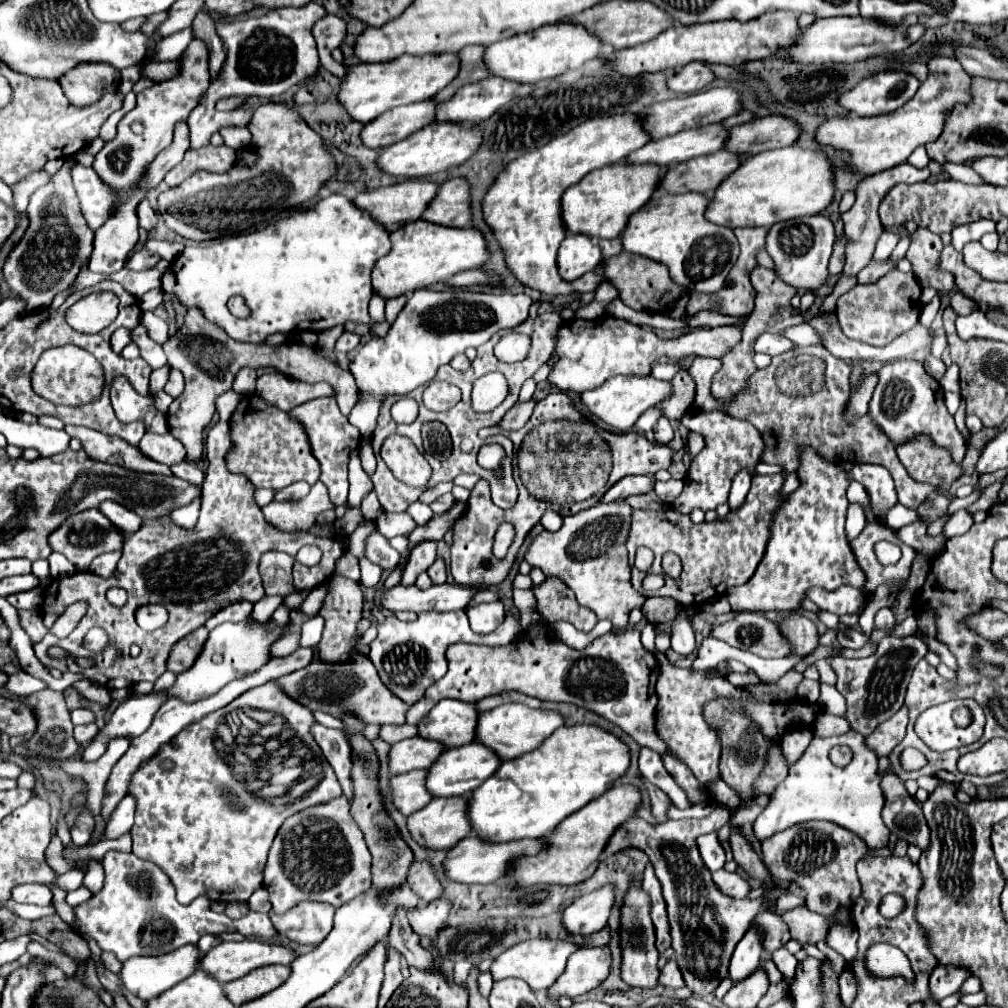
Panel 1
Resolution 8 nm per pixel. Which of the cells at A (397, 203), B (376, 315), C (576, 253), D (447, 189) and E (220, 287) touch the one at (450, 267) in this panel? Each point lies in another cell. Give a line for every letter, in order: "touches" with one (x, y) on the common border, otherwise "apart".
A: touches (403, 224)
B: touches (380, 296)
C: apart
D: touches (444, 225)
E: touches (376, 261)

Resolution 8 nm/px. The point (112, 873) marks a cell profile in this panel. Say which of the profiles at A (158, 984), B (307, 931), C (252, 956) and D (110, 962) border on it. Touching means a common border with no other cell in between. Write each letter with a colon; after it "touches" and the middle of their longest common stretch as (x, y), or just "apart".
A: touches (159, 954)
B: touches (273, 926)
C: touches (260, 939)
D: touches (114, 954)

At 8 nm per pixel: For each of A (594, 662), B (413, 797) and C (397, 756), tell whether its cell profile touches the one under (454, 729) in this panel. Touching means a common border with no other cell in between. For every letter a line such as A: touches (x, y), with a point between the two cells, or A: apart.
A: touches (442, 699)
B: apart
C: touches (431, 740)

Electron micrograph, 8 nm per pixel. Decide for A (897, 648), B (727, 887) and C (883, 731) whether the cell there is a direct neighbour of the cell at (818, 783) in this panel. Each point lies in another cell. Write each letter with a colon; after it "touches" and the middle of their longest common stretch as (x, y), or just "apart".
A: touches (858, 732)
B: apart
C: touches (869, 748)

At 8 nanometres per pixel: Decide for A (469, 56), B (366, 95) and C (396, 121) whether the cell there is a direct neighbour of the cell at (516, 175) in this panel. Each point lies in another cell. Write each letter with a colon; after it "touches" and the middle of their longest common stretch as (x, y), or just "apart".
A: apart
B: apart
C: apart

